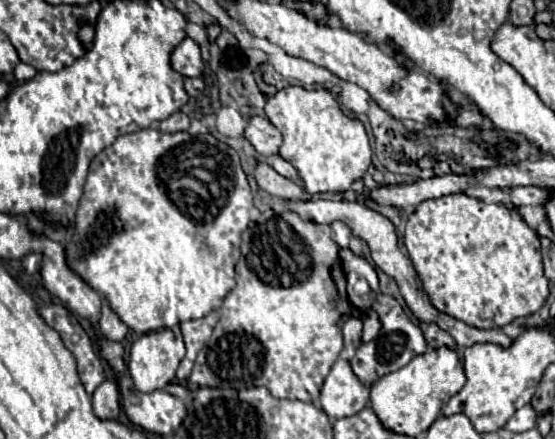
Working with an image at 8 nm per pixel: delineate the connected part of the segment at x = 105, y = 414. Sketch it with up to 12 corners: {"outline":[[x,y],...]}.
{"outline":[[104,381],[92,393],[100,419],[118,419],[120,395],[114,381]]}

